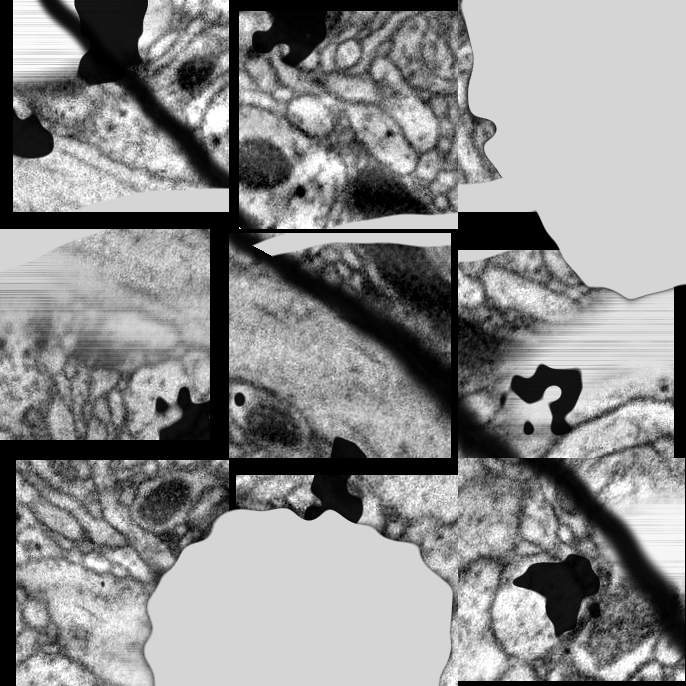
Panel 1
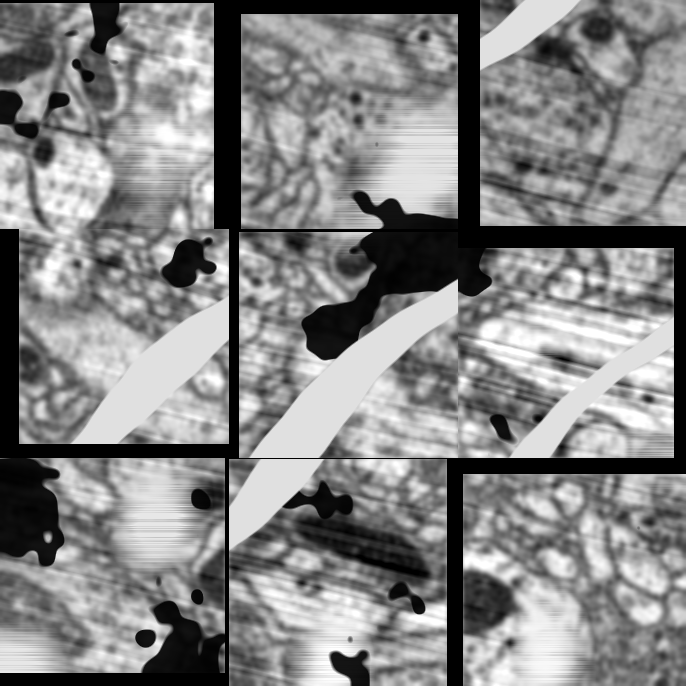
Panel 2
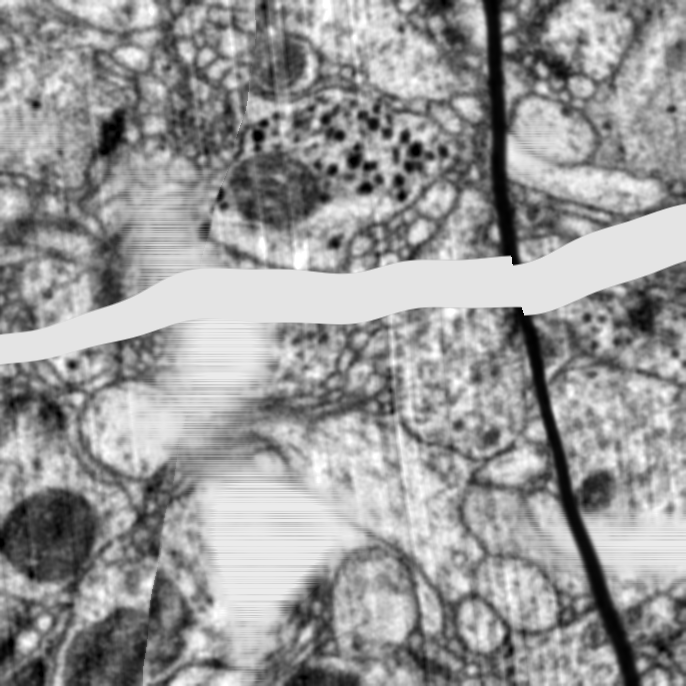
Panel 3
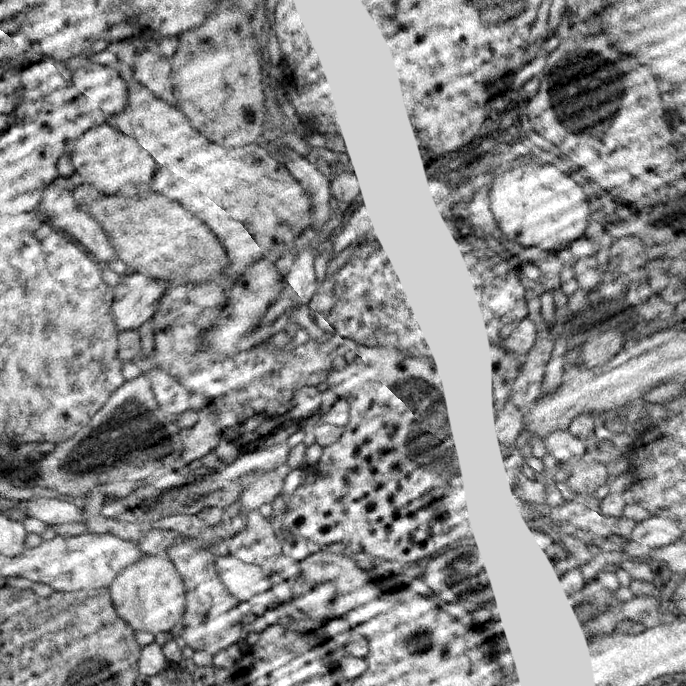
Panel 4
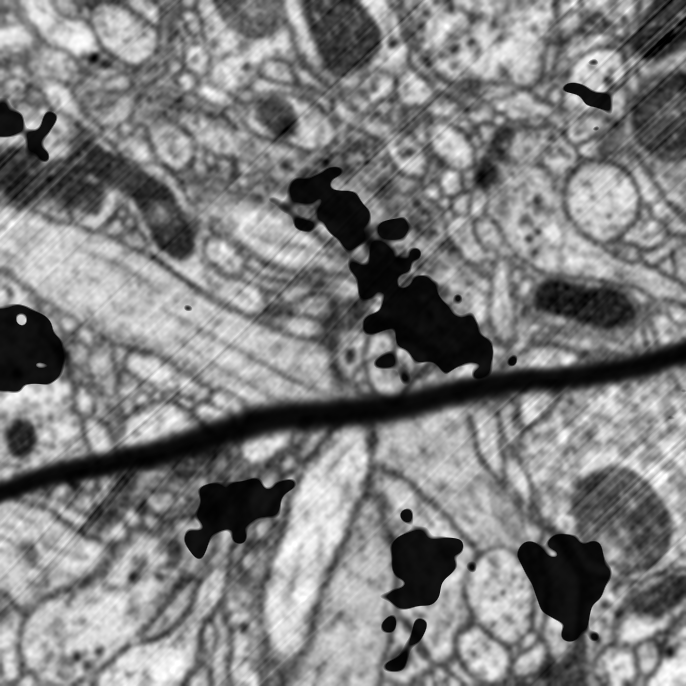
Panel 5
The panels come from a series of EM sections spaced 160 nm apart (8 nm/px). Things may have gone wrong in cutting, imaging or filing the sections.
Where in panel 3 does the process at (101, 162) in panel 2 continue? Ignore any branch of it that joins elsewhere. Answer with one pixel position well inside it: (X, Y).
(521, 591)

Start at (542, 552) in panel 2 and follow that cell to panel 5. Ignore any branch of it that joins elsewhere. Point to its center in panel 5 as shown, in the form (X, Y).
(297, 122)

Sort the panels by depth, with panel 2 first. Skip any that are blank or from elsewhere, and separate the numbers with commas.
2, 1, 5, 4, 3

